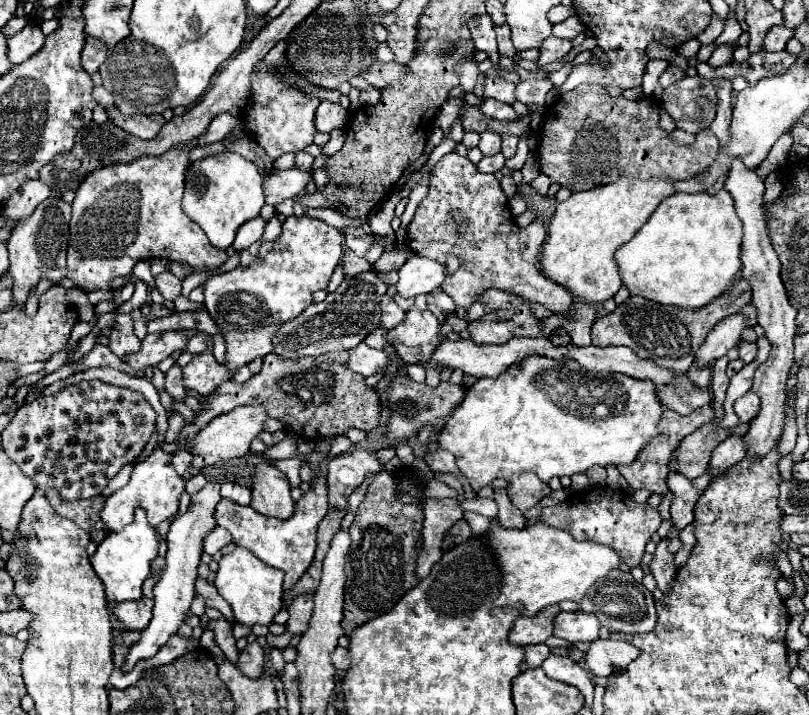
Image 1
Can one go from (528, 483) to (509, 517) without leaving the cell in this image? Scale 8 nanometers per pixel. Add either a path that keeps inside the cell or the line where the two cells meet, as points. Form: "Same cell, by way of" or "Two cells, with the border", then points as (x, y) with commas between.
Two cells, with the border (507, 489), (511, 502), (520, 511), (523, 512)

